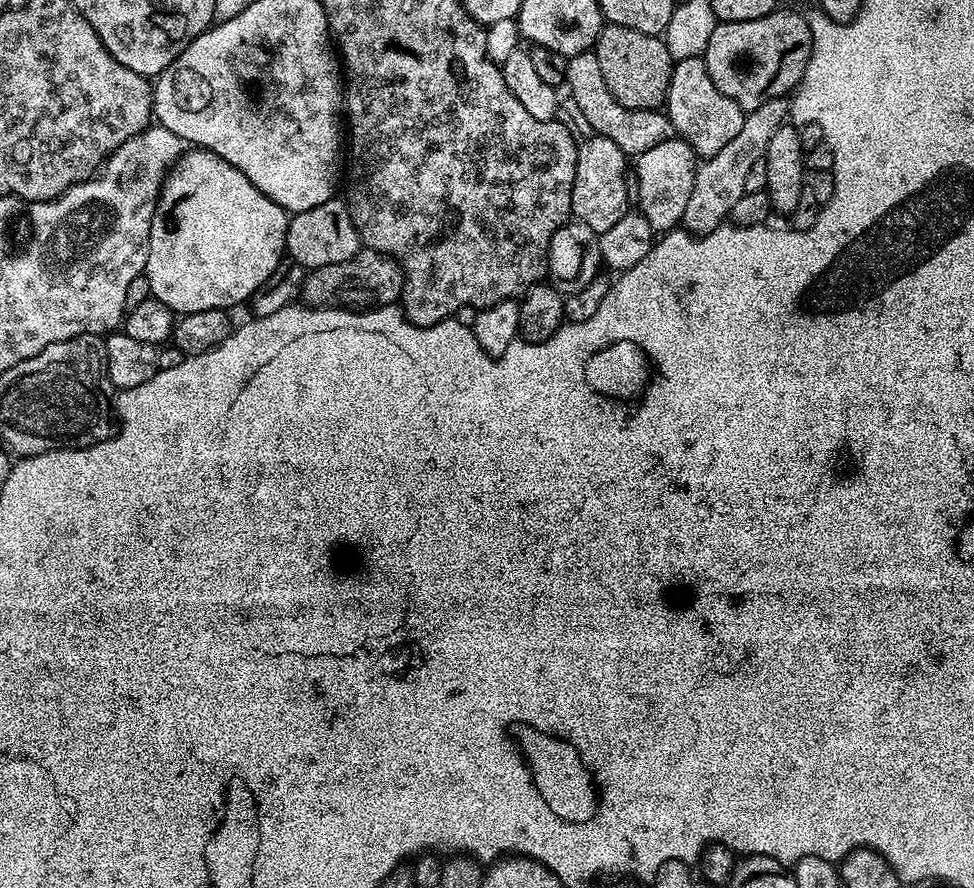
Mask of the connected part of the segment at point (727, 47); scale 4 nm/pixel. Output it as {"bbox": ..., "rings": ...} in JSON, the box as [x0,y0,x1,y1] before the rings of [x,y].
{"bbox":[702,10,812,113],"rings":[[[777,10],[750,22],[717,23],[702,59],[714,86],[734,98],[745,113],[758,110],[770,98],[787,97],[804,76],[812,53],[812,35],[807,15]]]}

